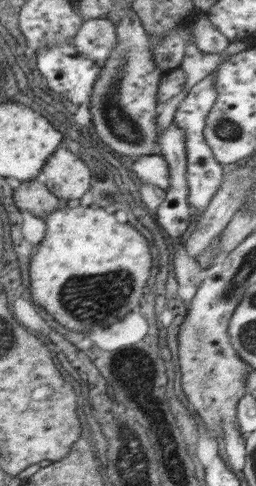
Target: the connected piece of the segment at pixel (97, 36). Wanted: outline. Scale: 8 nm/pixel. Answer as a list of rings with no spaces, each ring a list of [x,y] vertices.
[[[102,19],[84,20],[75,34],[76,51],[90,57],[100,66],[118,44],[117,32],[111,22]]]

